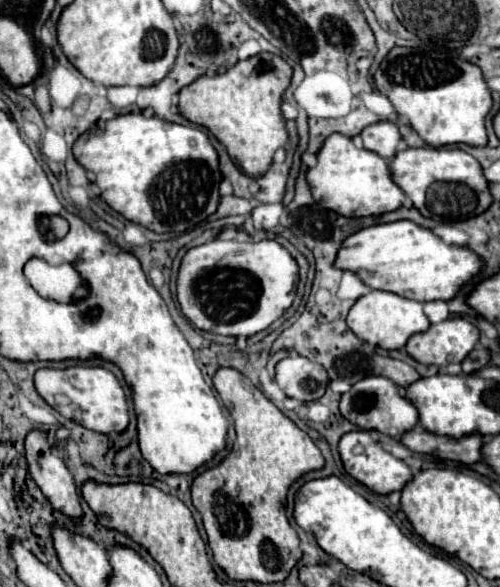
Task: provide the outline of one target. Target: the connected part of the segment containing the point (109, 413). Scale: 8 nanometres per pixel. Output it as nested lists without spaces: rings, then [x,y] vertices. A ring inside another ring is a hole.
[[[69,367],[39,369],[35,373],[37,393],[63,417],[97,433],[121,433],[129,425],[127,399],[115,375],[103,367]]]

